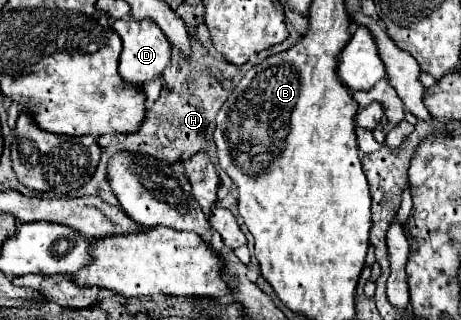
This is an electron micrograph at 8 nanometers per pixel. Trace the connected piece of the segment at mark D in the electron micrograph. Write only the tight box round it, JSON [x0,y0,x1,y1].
[113,17,171,85]

